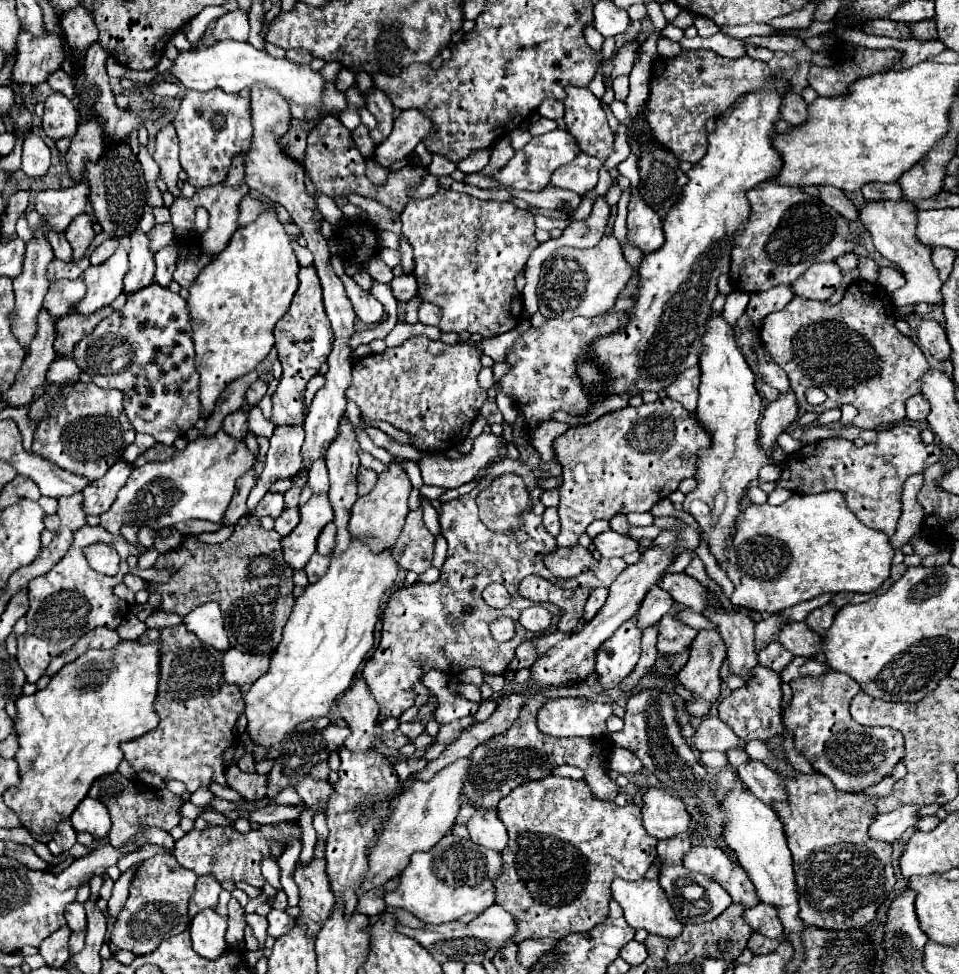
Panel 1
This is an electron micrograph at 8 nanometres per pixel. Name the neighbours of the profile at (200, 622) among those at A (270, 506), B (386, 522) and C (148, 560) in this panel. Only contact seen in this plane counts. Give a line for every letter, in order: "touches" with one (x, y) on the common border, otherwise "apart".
A: apart
B: apart
C: apart

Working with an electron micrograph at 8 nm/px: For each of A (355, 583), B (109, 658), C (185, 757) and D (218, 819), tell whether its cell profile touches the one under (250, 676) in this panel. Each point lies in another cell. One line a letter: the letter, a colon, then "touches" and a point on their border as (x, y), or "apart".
A: touches (263, 674)
B: apart
C: touches (221, 675)
D: apart

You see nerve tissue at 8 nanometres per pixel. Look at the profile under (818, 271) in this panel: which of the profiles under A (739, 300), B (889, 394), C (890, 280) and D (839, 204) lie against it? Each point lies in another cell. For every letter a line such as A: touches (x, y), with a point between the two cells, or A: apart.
A: apart
B: touches (809, 298)
C: apart
D: apart

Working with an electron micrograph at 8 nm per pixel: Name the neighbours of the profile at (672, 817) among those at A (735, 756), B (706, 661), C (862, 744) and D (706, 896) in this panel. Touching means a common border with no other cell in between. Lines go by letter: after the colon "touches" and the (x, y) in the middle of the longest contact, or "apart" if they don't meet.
A: apart
B: apart
C: apart
D: touches (679, 834)

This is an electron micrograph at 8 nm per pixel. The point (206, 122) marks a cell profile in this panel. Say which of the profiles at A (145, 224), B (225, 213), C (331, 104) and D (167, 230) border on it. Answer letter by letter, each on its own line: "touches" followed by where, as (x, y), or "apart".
A: apart
B: touches (227, 174)
C: touches (210, 89)
D: apart

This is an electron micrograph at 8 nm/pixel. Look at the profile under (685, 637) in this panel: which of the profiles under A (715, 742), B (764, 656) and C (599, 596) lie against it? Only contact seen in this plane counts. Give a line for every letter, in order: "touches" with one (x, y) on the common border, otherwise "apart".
A: apart
B: apart
C: apart

